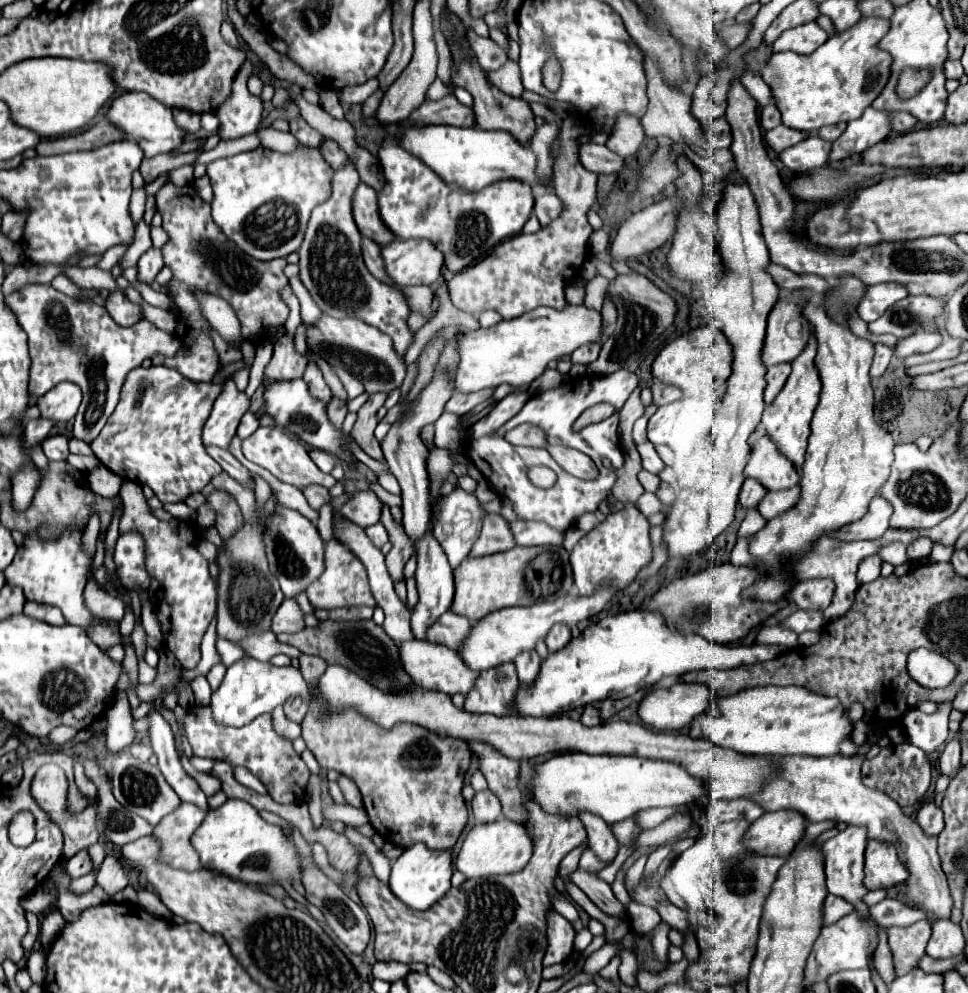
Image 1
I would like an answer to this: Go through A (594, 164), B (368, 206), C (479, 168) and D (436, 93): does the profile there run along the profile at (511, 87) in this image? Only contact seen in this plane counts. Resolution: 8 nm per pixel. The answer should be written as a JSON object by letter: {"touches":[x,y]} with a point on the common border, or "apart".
{"A":"apart","B":"apart","C":"apart","D":"apart"}

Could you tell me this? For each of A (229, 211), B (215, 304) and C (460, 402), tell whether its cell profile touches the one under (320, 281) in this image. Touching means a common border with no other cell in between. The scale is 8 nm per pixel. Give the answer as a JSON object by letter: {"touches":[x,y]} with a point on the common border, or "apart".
{"A":{"touches":[313,208]},"B":"apart","C":"apart"}

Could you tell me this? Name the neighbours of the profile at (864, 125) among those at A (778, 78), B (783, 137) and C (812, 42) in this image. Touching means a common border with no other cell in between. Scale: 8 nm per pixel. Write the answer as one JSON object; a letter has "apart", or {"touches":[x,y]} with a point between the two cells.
{"A":{"touches":[860,115]},"B":"apart","C":"apart"}

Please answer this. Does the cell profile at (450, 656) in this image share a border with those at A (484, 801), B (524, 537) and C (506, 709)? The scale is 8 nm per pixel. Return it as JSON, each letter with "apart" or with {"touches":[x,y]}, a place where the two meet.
{"A":"apart","B":"apart","C":{"touches":[474,683]}}

